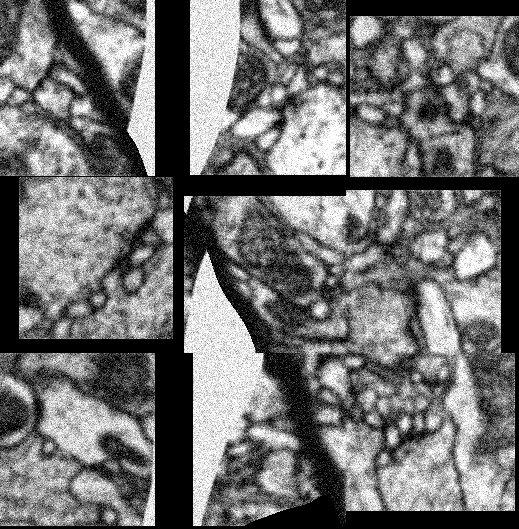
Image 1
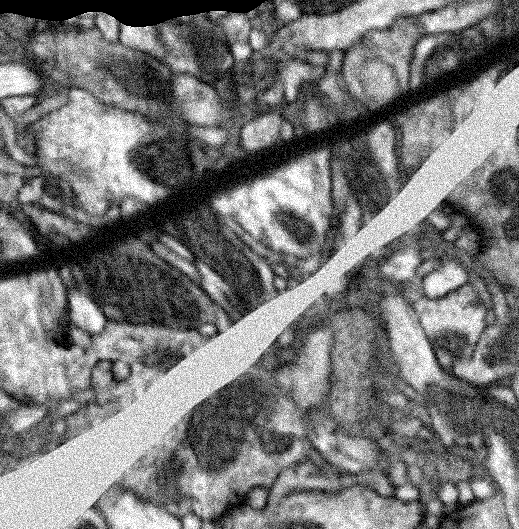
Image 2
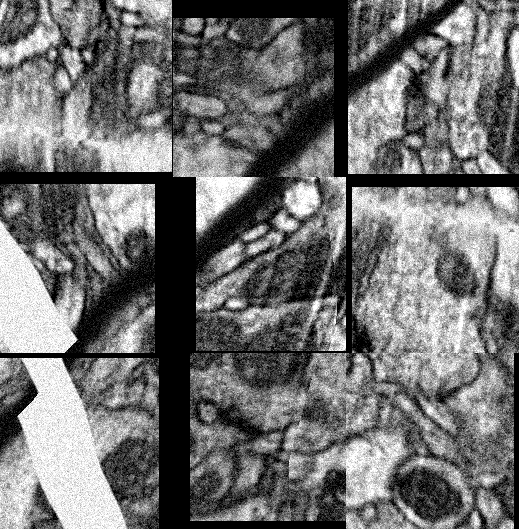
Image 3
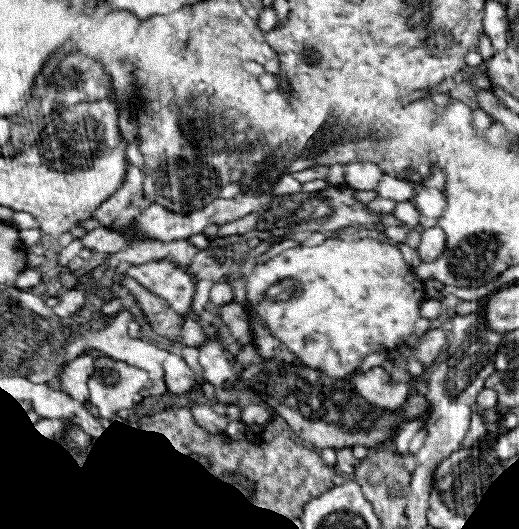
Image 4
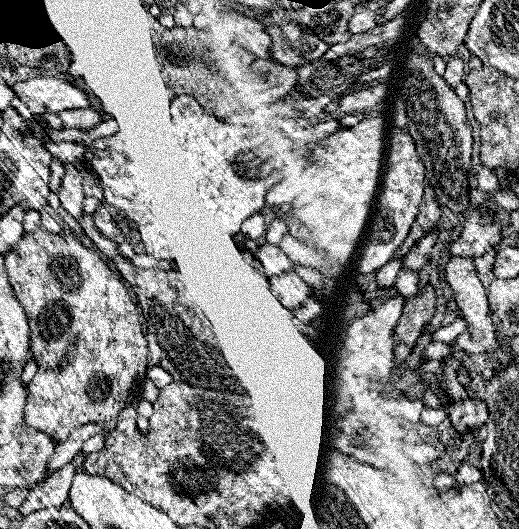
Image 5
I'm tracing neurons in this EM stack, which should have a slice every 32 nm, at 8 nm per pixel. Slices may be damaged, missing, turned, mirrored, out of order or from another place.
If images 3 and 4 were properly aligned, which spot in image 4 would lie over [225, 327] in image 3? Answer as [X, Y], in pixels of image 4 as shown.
[205, 183]

